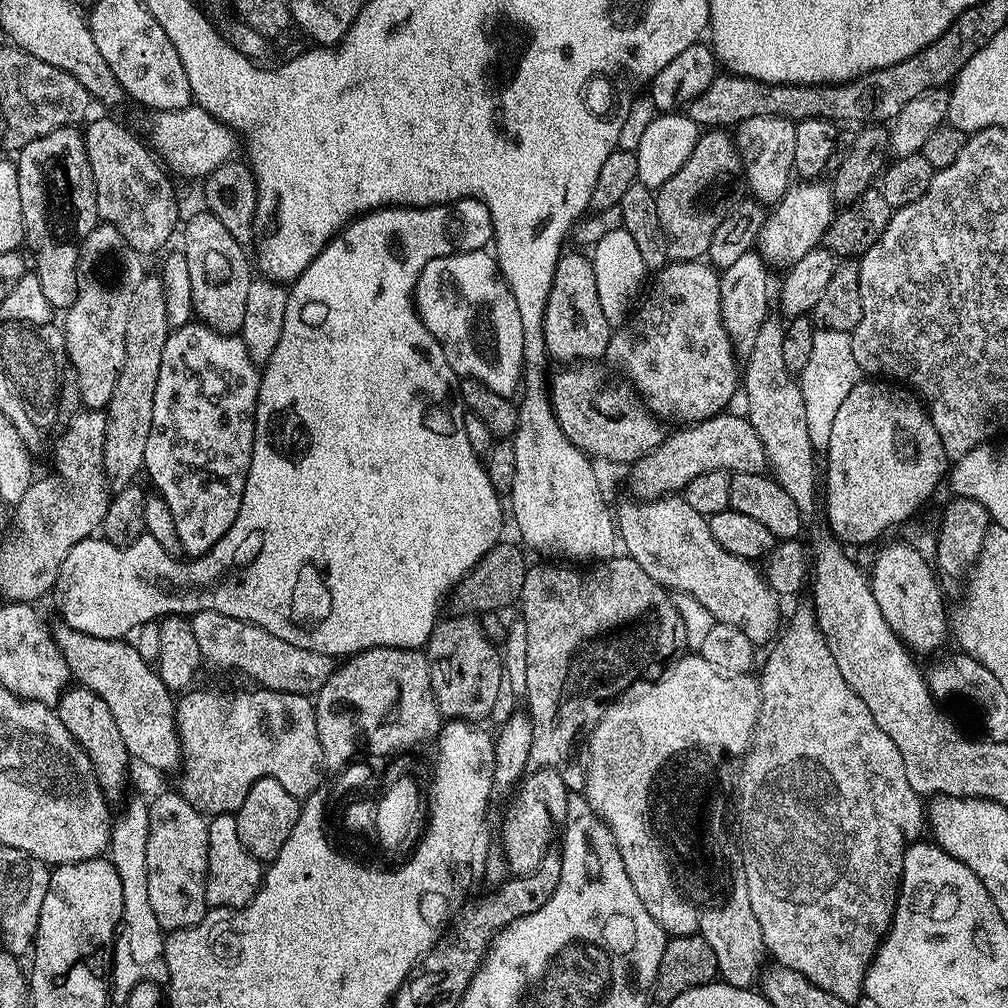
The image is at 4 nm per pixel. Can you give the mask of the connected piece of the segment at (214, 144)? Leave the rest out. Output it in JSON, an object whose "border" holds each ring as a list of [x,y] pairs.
{"border":[[[202,107],[156,110],[151,113],[151,116],[152,121],[148,124],[149,137],[147,136],[150,147],[173,173],[176,171],[182,176],[203,178],[237,155],[237,133],[227,128],[223,122],[211,116]]]}

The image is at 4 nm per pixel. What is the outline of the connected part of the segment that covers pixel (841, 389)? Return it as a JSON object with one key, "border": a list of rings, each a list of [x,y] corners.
{"border":[[[820,328],[813,334],[810,362],[798,375],[802,398],[806,402],[806,426],[810,426],[810,442],[817,450],[827,449],[834,414],[845,401],[847,394],[862,380],[858,362],[854,362],[852,338],[847,332]]]}

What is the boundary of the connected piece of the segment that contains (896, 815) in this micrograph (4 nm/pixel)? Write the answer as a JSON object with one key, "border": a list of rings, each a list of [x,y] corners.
{"border":[[[808,606],[798,609],[793,614],[792,621],[789,624],[787,621],[779,640],[780,645],[765,658],[764,669],[758,672],[760,713],[752,744],[744,757],[744,771],[740,774],[738,785],[738,832],[743,847],[746,886],[750,890],[750,906],[754,910],[754,918],[758,918],[758,926],[762,926],[767,955],[771,959],[773,956],[776,959],[773,961],[779,967],[810,978],[814,986],[834,994],[834,998],[842,998],[842,1002],[852,1006],[856,999],[864,996],[864,975],[868,973],[876,951],[880,949],[880,944],[892,925],[892,915],[900,893],[902,858],[909,844],[921,839],[920,831],[925,831],[926,804],[906,778],[906,766],[902,762],[902,754],[898,754],[898,746],[894,746],[894,741],[885,734],[882,726],[874,722],[874,714],[866,710],[866,702],[862,702],[862,698],[854,694],[846,678],[842,678],[842,670],[838,670],[838,662],[834,662],[834,654],[830,652],[830,646],[826,644],[826,638],[818,626],[815,611]]]}

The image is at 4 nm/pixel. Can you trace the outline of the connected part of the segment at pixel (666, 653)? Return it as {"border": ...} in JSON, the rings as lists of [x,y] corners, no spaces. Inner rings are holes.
{"border":[[[617,554],[611,560],[597,563],[595,566],[588,566],[585,572],[579,572],[576,566],[560,566],[564,568],[555,568],[555,563],[544,562],[548,564],[540,564],[529,567],[526,574],[526,582],[522,582],[522,594],[518,601],[518,609],[522,615],[522,623],[526,626],[526,686],[523,691],[528,695],[527,715],[532,718],[532,729],[534,730],[534,738],[530,746],[530,758],[528,759],[529,769],[538,768],[559,768],[565,767],[568,756],[564,752],[572,752],[576,748],[576,739],[580,736],[580,731],[591,729],[596,721],[600,719],[605,707],[612,703],[617,696],[620,696],[631,684],[635,684],[637,680],[645,675],[644,672],[651,666],[655,660],[664,660],[668,662],[677,654],[683,653],[686,648],[687,634],[686,626],[683,624],[679,611],[676,608],[676,601],[670,595],[669,589],[663,588],[658,582],[654,582],[654,578],[650,578],[650,574],[646,574],[646,570],[642,570],[642,566],[638,566],[638,562],[634,562],[627,554]]]}

